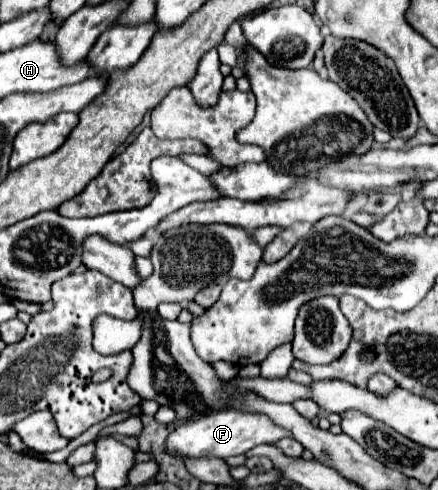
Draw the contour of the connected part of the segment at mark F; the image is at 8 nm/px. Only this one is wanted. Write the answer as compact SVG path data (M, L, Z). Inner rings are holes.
M227 408L209 416L203 416L195 422L183 422L175 428L173 434L167 438L167 450L175 452L179 456L205 456L205 458L229 458L237 454L245 454L247 450L259 446L259 444L273 444L281 438L291 436L291 432L285 432L285 428L279 428L273 424L269 416L263 416L261 412L245 412L237 408Z

